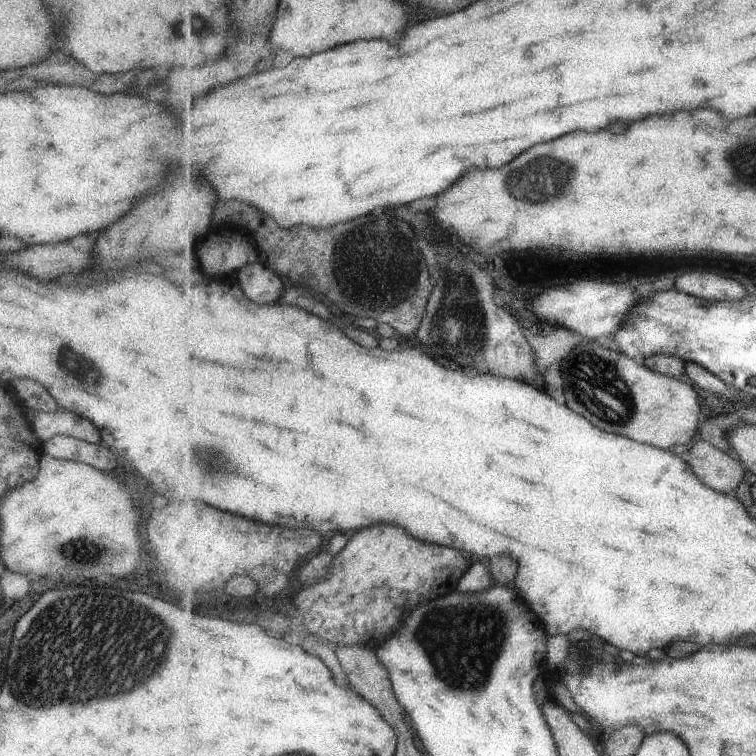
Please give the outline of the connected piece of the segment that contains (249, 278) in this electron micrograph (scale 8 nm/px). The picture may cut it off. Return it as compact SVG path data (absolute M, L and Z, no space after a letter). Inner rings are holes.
M263 262L247 264L239 271L239 280L243 290L255 300L263 304L277 302L283 294L283 280L273 268L265 266Z

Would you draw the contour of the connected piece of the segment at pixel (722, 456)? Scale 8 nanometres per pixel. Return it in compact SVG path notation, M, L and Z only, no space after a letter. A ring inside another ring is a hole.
M698 441L686 453L685 459L689 460L699 480L717 492L733 494L743 482L745 466L741 464L739 457L723 452L723 449L717 448L709 441Z

